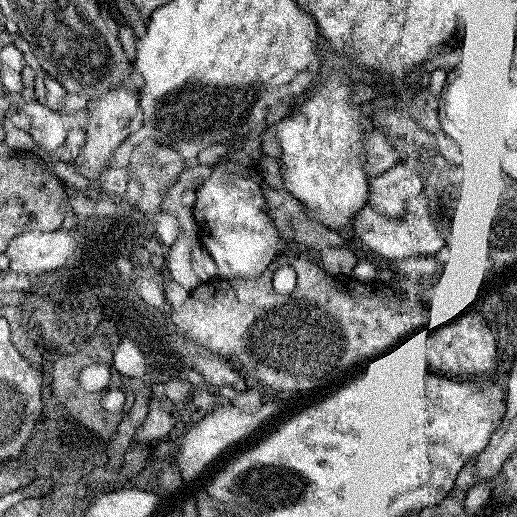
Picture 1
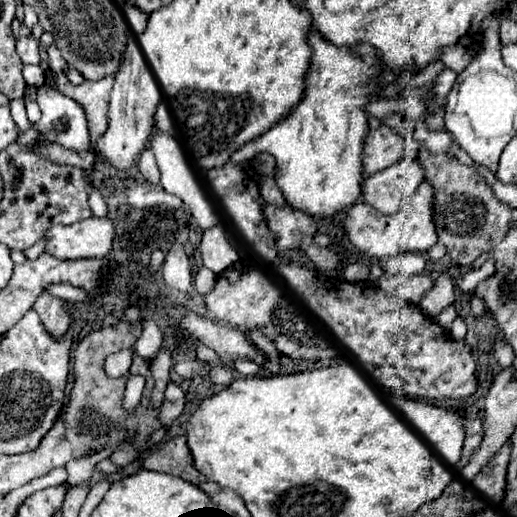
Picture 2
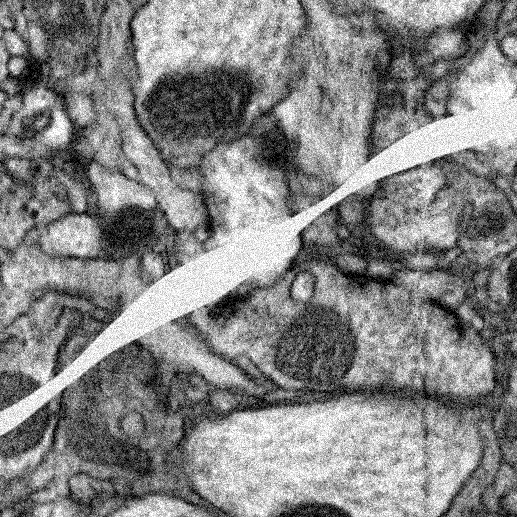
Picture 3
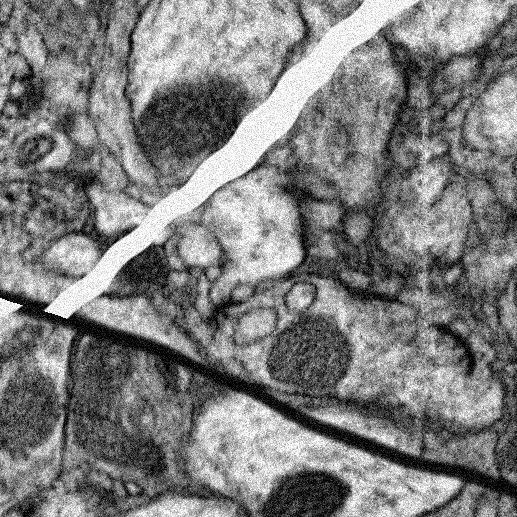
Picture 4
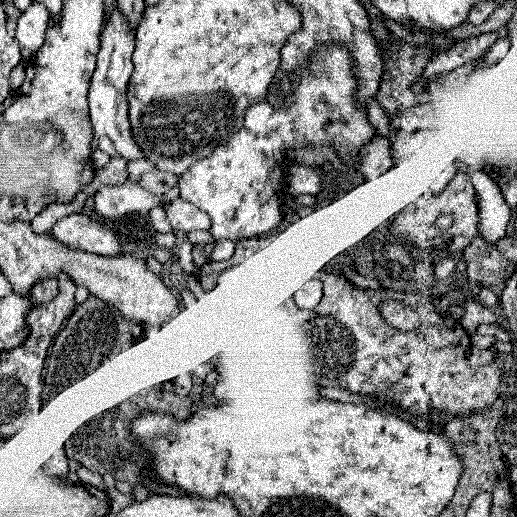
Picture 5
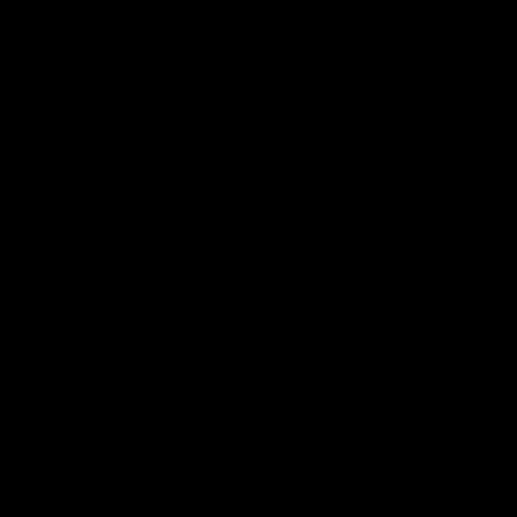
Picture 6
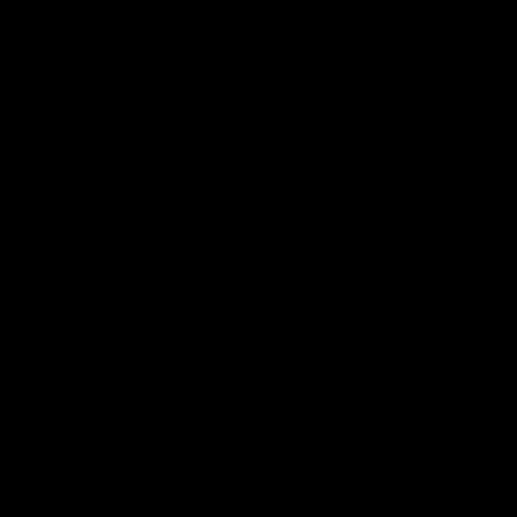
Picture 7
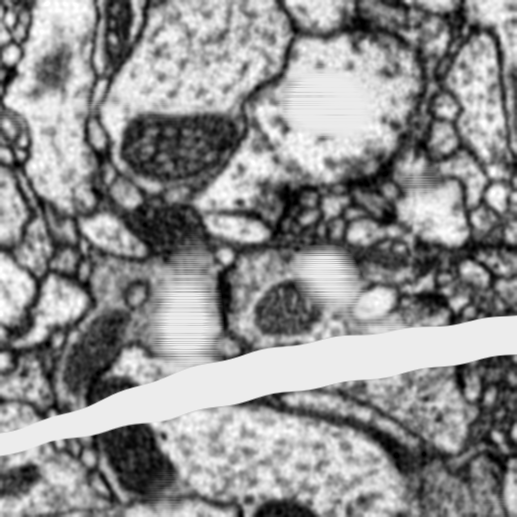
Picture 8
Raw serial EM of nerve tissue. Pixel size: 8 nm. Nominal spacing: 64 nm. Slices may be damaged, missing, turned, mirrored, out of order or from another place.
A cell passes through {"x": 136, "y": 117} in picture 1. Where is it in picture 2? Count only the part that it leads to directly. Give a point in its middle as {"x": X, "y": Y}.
{"x": 137, "y": 92}

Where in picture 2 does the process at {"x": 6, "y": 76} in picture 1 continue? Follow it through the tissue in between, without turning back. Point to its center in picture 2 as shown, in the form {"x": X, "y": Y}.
{"x": 34, "y": 75}

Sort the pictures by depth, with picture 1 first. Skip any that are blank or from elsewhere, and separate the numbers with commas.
1, 2, 3, 4, 5, 8

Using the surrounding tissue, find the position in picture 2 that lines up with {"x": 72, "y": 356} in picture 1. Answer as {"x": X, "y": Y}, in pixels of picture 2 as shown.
{"x": 99, "y": 344}

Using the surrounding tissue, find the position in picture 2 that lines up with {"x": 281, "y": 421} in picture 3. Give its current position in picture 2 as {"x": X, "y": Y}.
{"x": 282, "y": 392}

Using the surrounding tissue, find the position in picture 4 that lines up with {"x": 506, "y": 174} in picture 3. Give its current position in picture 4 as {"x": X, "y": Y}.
{"x": 503, "y": 171}

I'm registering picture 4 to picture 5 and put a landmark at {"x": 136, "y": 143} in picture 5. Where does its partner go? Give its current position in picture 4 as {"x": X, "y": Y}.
{"x": 136, "y": 155}

